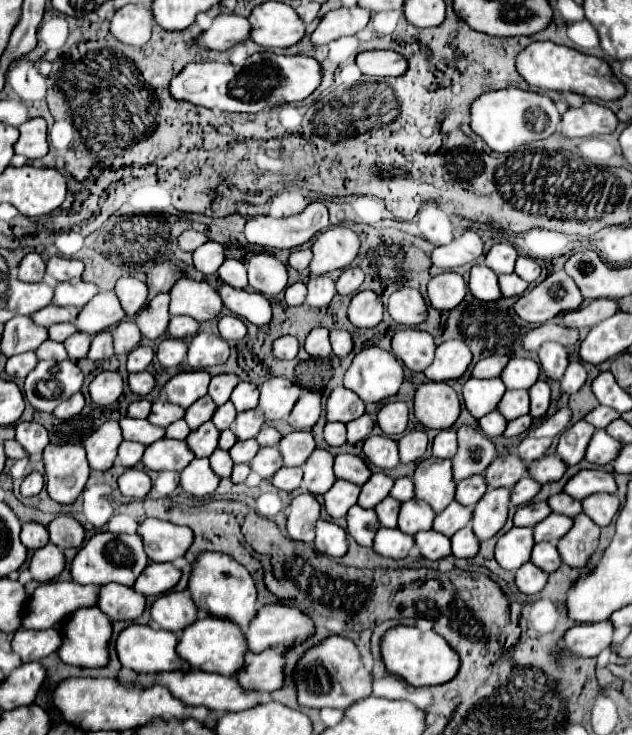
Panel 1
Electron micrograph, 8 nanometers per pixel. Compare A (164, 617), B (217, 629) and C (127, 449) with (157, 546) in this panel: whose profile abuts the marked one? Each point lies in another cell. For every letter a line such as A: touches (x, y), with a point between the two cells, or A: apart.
A: apart
B: apart
C: apart

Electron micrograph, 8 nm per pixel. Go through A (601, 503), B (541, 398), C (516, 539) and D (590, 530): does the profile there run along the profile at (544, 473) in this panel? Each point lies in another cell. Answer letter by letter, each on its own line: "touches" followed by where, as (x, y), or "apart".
A: apart
B: apart
C: apart
D: apart

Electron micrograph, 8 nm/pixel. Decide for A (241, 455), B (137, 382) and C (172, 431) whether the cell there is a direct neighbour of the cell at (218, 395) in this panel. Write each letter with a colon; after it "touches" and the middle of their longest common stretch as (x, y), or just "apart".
A: apart
B: apart
C: apart

